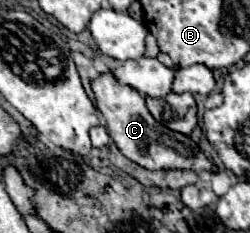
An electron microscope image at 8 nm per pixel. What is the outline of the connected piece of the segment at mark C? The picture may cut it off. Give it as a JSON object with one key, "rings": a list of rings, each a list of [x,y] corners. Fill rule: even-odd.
{"rings":[[[110,73],[100,75],[92,83],[94,95],[96,95],[96,107],[106,119],[106,127],[118,149],[132,159],[134,163],[146,167],[146,169],[190,169],[190,171],[212,171],[212,159],[186,135],[170,131],[162,123],[158,123],[146,103],[144,97],[138,95],[134,89],[116,83],[116,79]]]}

